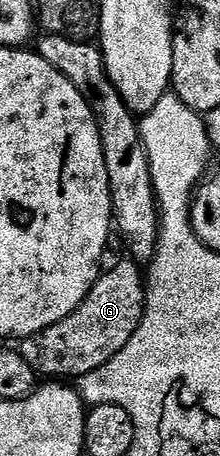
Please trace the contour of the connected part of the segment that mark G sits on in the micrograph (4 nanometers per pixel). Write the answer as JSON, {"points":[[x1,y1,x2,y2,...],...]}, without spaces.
{"points":[[137,269,102,272,83,303,59,323,24,338,19,352,32,369,45,379,80,379,102,369,135,335,145,314,146,278]]}

